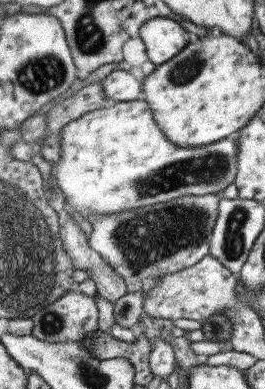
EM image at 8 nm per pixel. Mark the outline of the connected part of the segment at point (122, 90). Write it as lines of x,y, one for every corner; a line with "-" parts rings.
114,70
99,81
105,96
118,102
143,100
143,79
133,76
133,73
134,71

